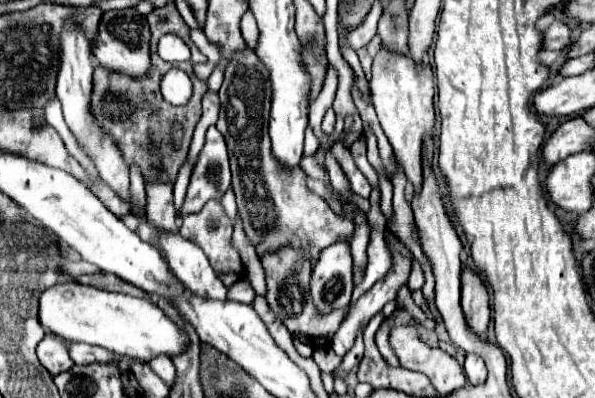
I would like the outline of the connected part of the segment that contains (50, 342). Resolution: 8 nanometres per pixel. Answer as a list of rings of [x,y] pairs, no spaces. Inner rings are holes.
[[[53,334],[46,335],[36,348],[39,362],[49,370],[51,376],[61,374],[63,370],[69,370],[73,366],[73,360],[67,354],[65,342]]]

